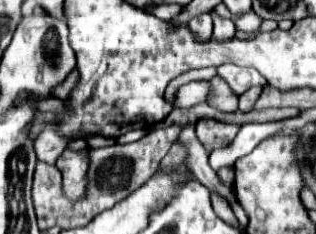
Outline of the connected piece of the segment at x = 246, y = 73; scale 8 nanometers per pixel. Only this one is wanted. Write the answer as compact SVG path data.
M231 63L217 67L217 75L223 77L223 79L231 85L231 89L233 89L235 95L245 93L245 91L247 91L249 87L253 87L253 85L261 85L261 87L263 87L263 85L267 83L267 81L263 79L263 75L257 73L257 69L245 69L245 67L231 65Z

